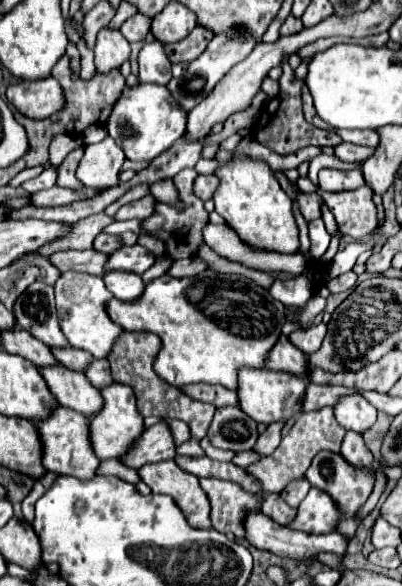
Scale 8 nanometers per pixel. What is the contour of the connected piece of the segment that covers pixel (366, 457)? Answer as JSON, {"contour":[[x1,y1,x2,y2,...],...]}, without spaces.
{"contour":[[347,432,343,438,343,446,341,446,341,454,347,462,355,464,355,466,369,466,373,462,373,454,367,448,363,436,359,432]]}

